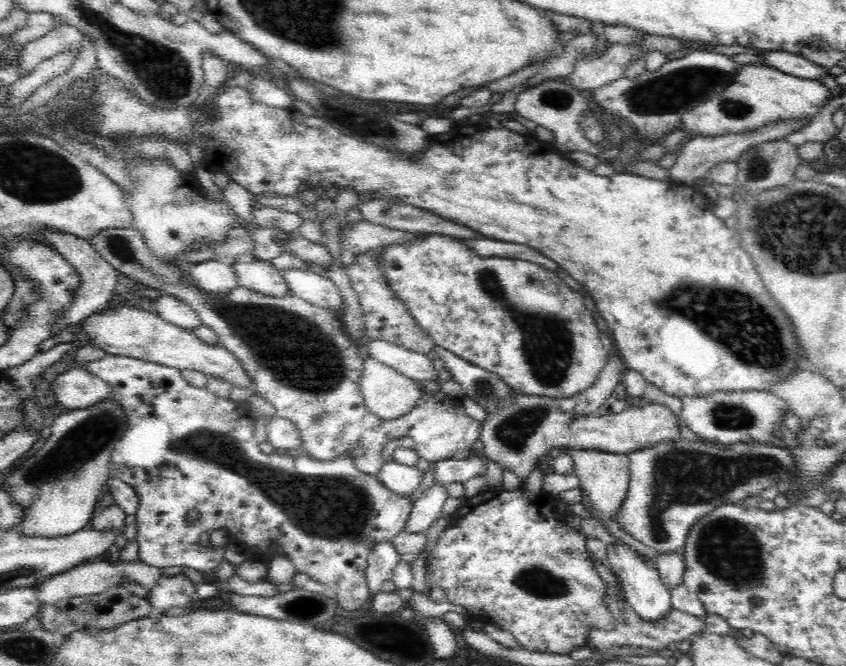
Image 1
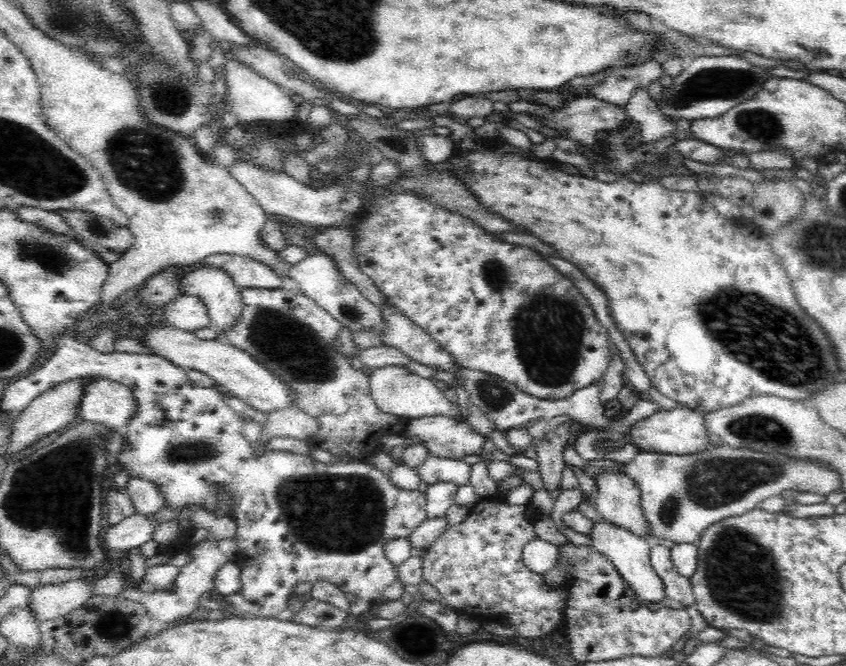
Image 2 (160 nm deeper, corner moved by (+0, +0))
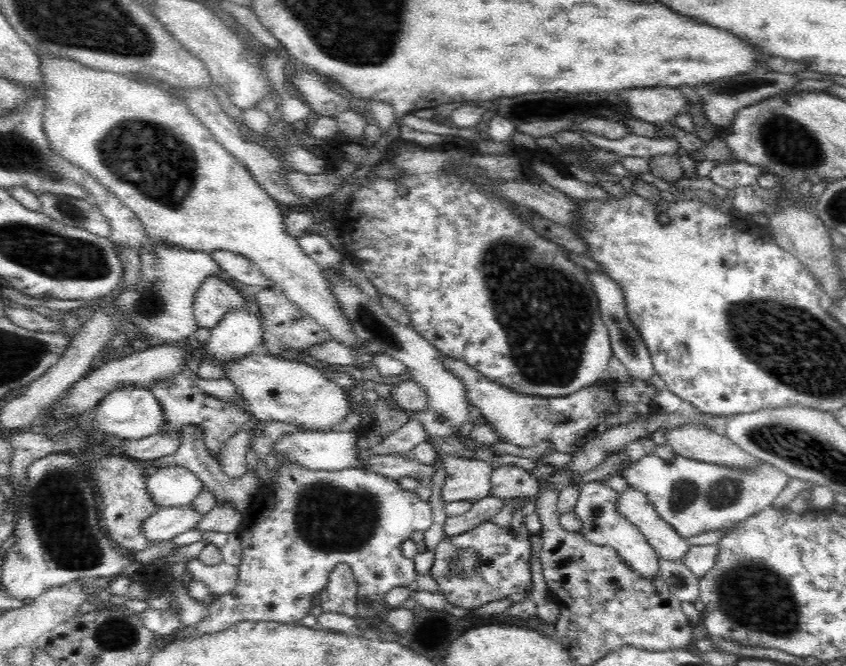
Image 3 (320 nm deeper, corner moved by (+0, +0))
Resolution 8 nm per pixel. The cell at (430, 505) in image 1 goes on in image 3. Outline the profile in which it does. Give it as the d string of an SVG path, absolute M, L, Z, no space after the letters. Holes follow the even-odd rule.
M444 456L447 479L441 490L445 502L477 501L490 496L492 473L496 468L486 461Z

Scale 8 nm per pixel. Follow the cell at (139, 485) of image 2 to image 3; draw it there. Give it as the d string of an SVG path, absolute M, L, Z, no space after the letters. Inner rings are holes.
M180 465L160 467L148 476L146 487L160 508L190 505L205 490L204 482L190 469Z

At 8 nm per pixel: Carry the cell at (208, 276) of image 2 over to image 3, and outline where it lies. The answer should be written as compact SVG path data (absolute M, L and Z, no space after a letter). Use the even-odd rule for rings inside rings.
M246 308L230 310L230 313L226 313L226 316L218 322L216 328L210 329L210 334L205 349L211 355L199 364L199 371L196 372L198 377L206 380L227 378L227 372L222 367L222 362L244 358L244 356L258 351L262 346L262 323L254 314L249 314Z

